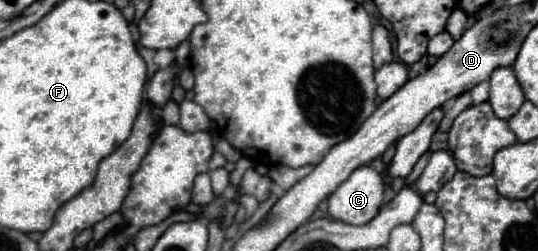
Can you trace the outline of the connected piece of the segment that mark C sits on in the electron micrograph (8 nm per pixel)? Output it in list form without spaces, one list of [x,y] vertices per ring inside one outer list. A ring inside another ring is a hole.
[[[371,166],[357,168],[331,196],[329,214],[347,224],[367,224],[383,202],[383,178]]]

